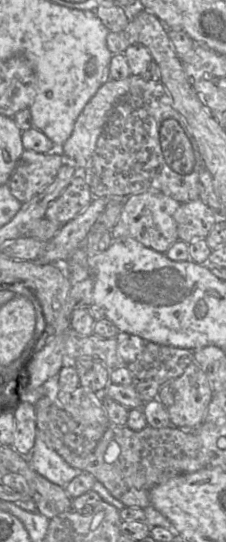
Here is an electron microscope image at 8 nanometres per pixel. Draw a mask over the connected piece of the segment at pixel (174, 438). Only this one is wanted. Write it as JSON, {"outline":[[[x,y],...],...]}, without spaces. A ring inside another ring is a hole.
{"outline":[[[58,375],[48,379],[43,387],[45,395],[35,405],[37,428],[45,433],[51,446],[68,464],[92,474],[113,497],[127,507],[144,509],[151,506],[150,491],[153,487],[173,477],[209,467],[206,450],[196,432],[173,426],[154,428],[147,425],[141,430],[132,430],[126,425],[111,425],[91,453],[79,456],[45,432],[47,410],[51,403],[56,403],[56,396],[60,389]]]}

